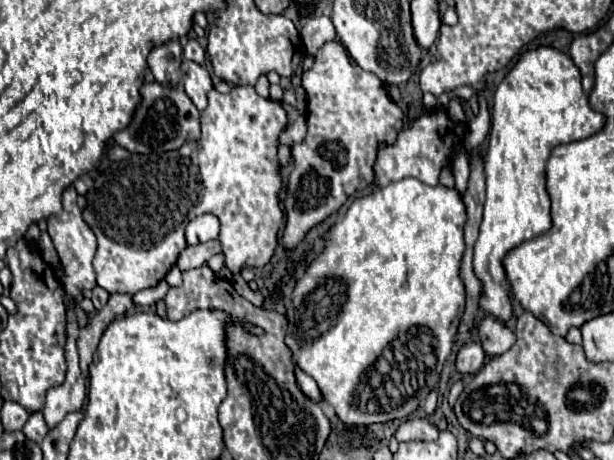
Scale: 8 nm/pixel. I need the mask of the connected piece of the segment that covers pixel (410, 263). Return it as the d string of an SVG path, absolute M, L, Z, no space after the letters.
M404 177L400 181L388 183L386 187L374 189L370 195L362 195L352 201L346 215L330 227L324 237L324 245L320 253L308 263L304 275L298 279L292 299L288 301L288 333L286 345L290 345L294 353L294 363L300 365L322 389L324 401L332 405L338 417L348 425L370 425L370 423L384 423L390 419L404 419L414 409L420 407L424 397L438 385L438 377L446 357L452 353L454 335L458 329L458 317L464 313L466 305L466 289L460 277L460 263L464 255L464 223L466 223L466 207L456 189L448 189L444 185L424 185L418 179Z

